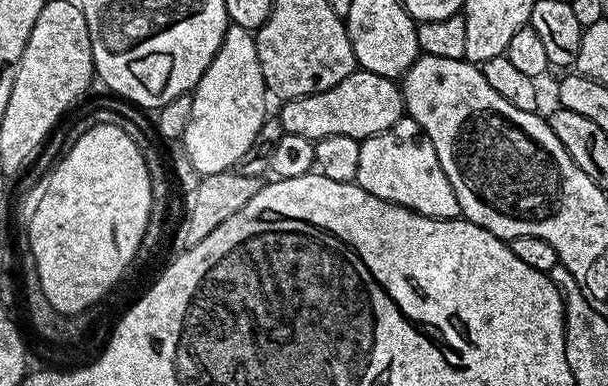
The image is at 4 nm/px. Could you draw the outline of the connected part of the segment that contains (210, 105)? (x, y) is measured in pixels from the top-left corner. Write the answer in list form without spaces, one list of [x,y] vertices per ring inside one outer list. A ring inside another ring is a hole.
[[[229,25],[207,72],[192,91],[191,120],[183,139],[191,164],[204,176],[232,170],[249,148],[265,122],[267,91],[259,68],[259,52],[254,31]]]

